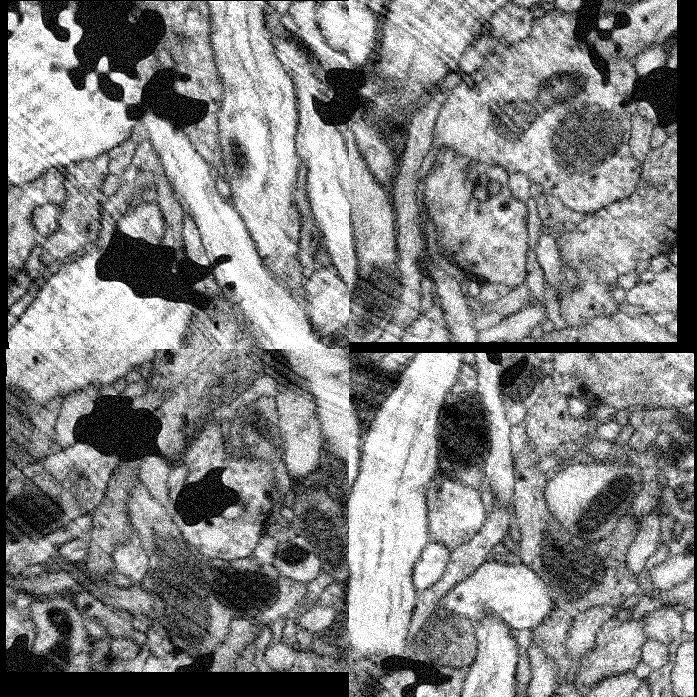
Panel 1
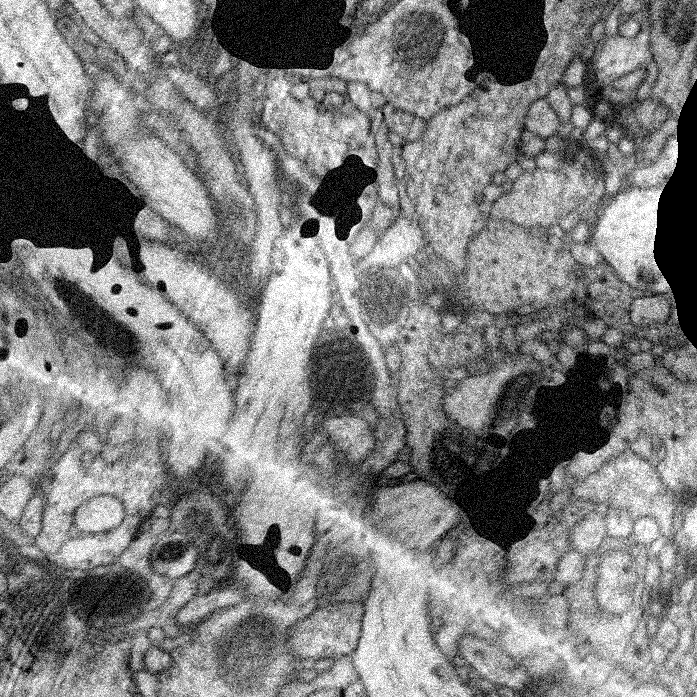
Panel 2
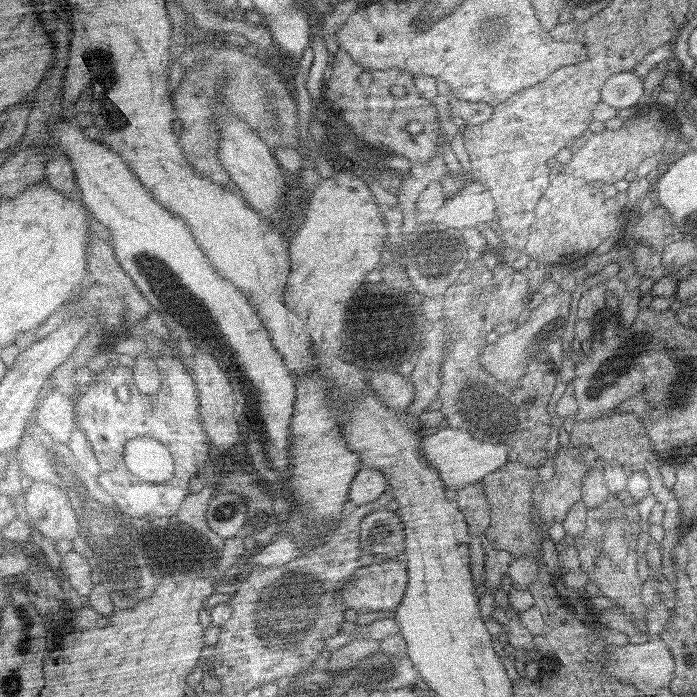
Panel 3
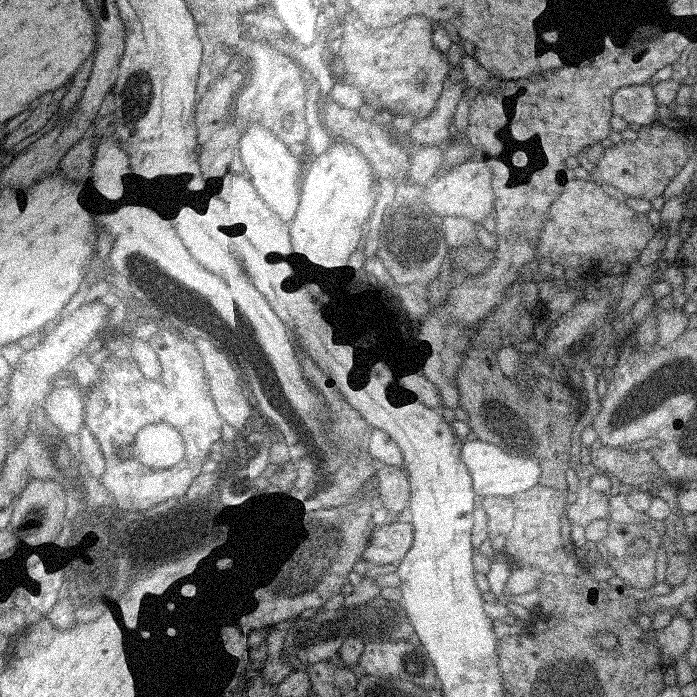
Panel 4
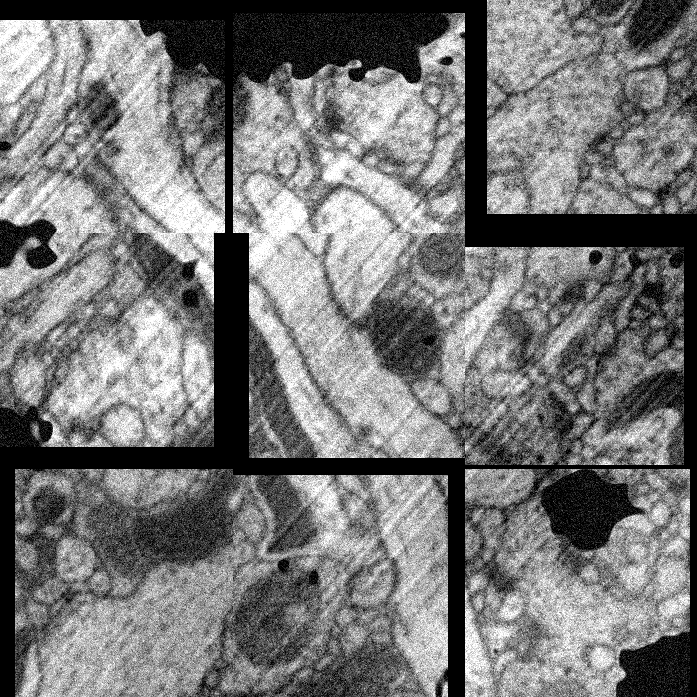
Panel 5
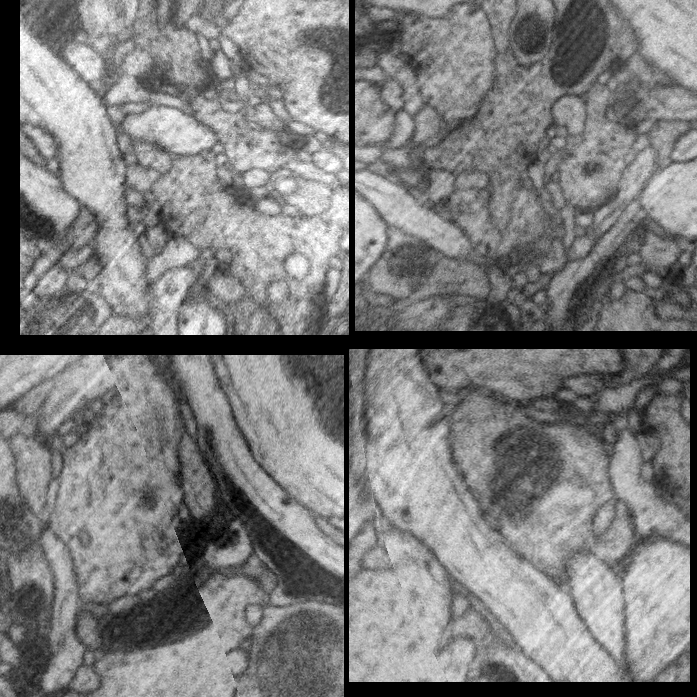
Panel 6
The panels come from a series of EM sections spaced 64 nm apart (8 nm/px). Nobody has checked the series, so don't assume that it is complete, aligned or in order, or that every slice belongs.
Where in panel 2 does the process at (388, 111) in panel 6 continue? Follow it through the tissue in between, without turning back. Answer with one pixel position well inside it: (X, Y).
(323, 140)

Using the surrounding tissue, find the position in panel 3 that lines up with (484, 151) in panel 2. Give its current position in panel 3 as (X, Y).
(555, 124)

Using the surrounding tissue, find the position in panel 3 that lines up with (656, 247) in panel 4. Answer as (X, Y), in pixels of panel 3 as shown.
(617, 230)

